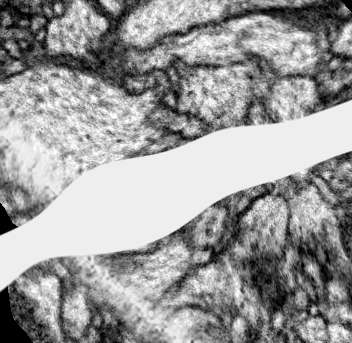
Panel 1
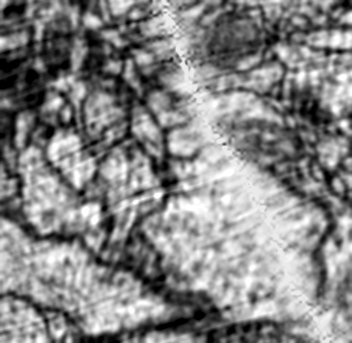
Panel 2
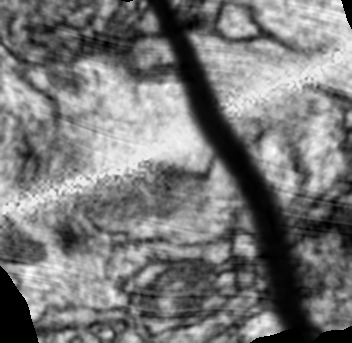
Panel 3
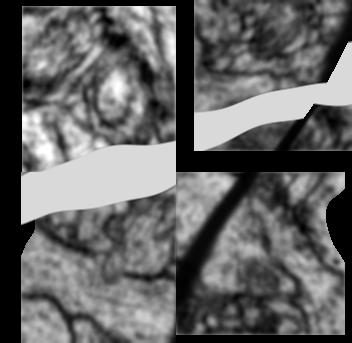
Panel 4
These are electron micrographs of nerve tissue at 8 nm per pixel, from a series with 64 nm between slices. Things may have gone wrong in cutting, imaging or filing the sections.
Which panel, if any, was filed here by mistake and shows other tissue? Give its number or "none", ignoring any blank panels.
none

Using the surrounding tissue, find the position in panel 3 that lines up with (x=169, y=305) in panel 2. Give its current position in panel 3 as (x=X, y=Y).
(x=161, y=57)

